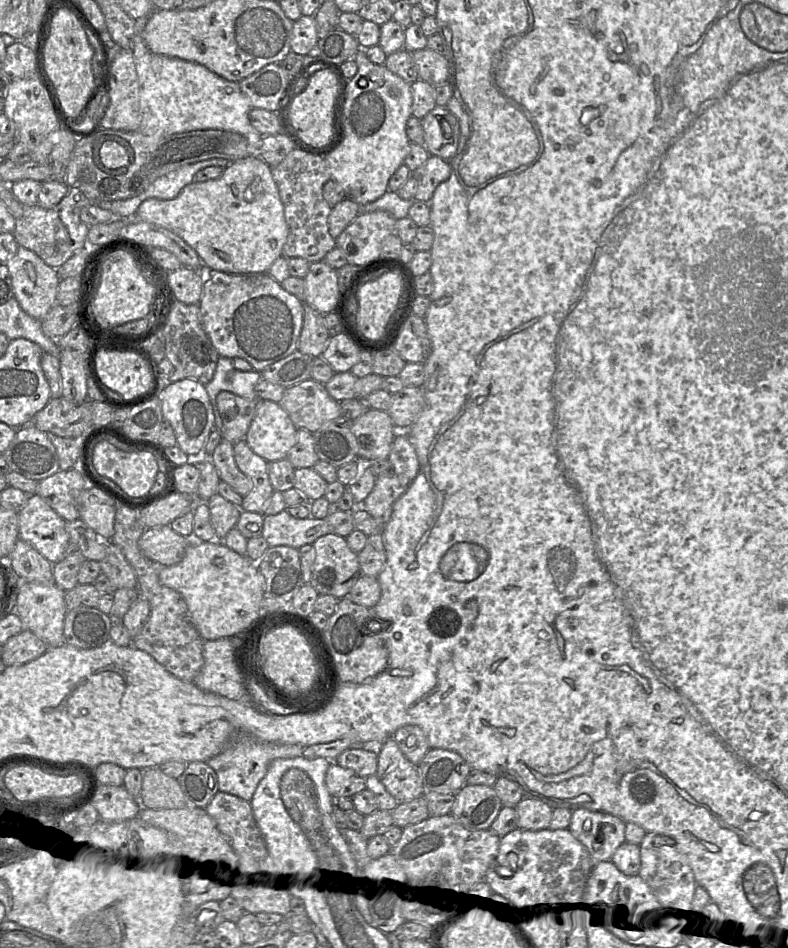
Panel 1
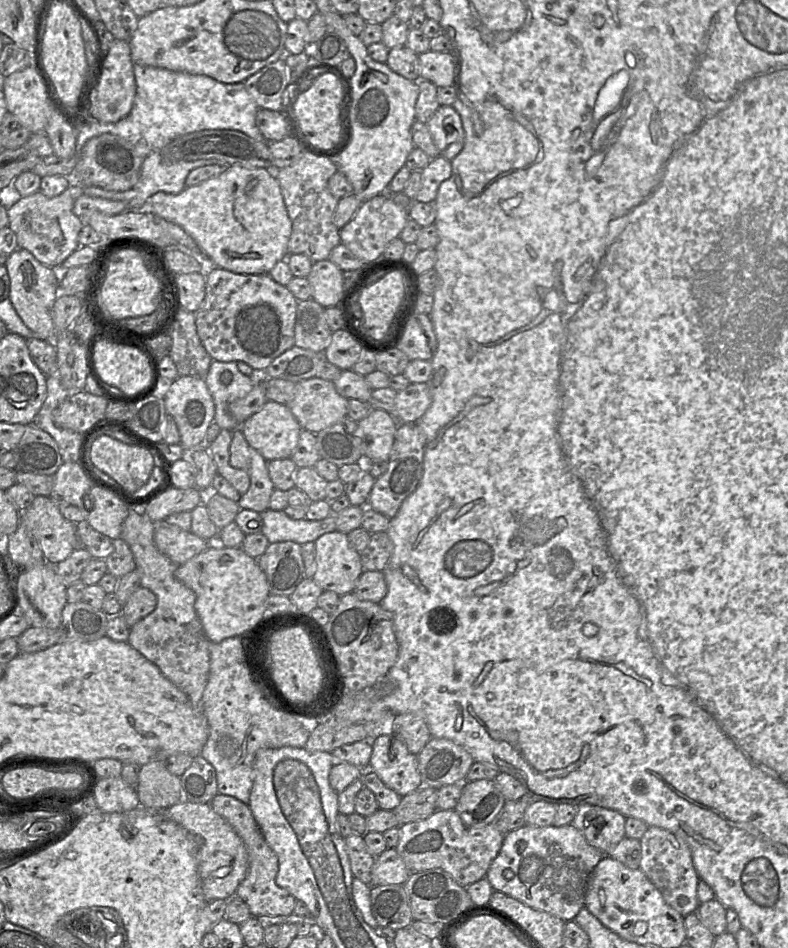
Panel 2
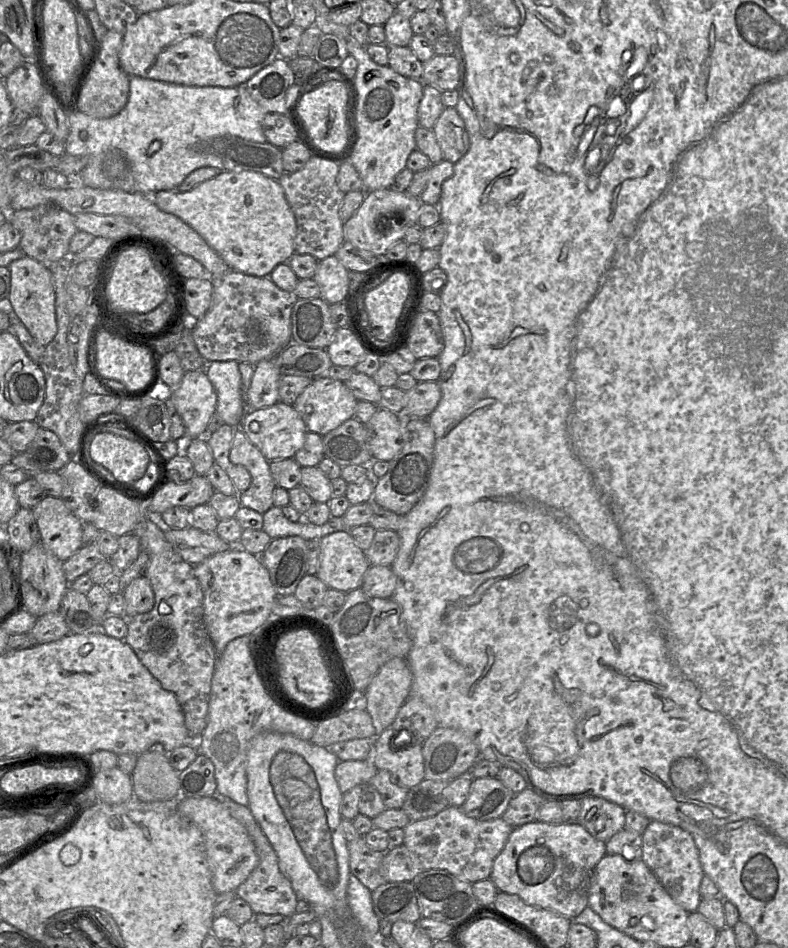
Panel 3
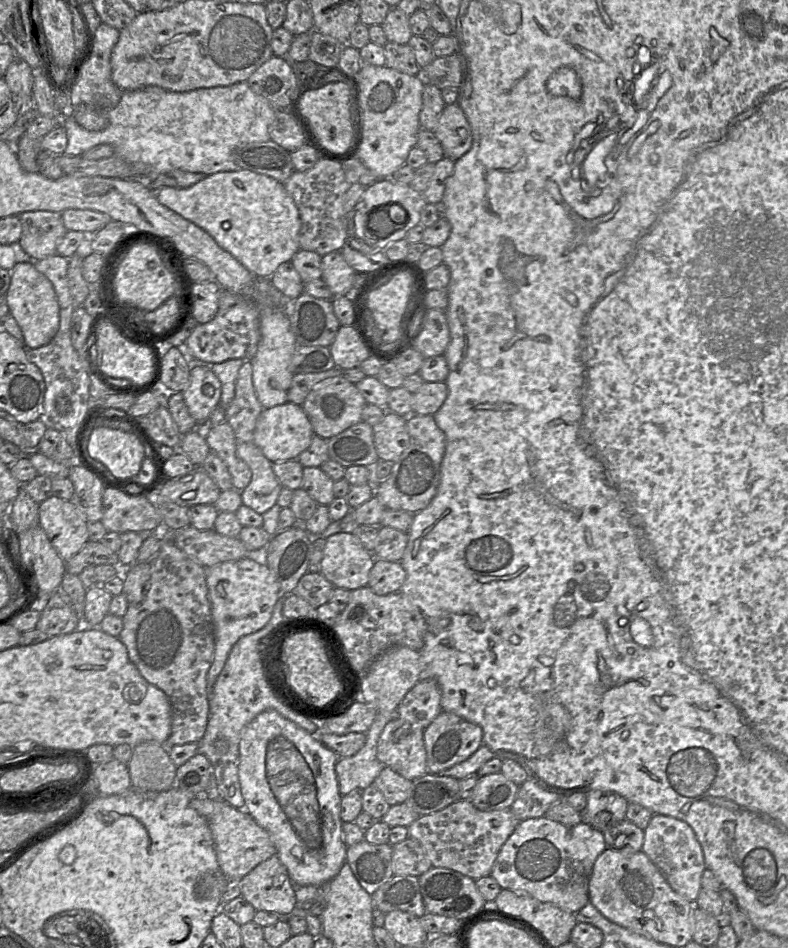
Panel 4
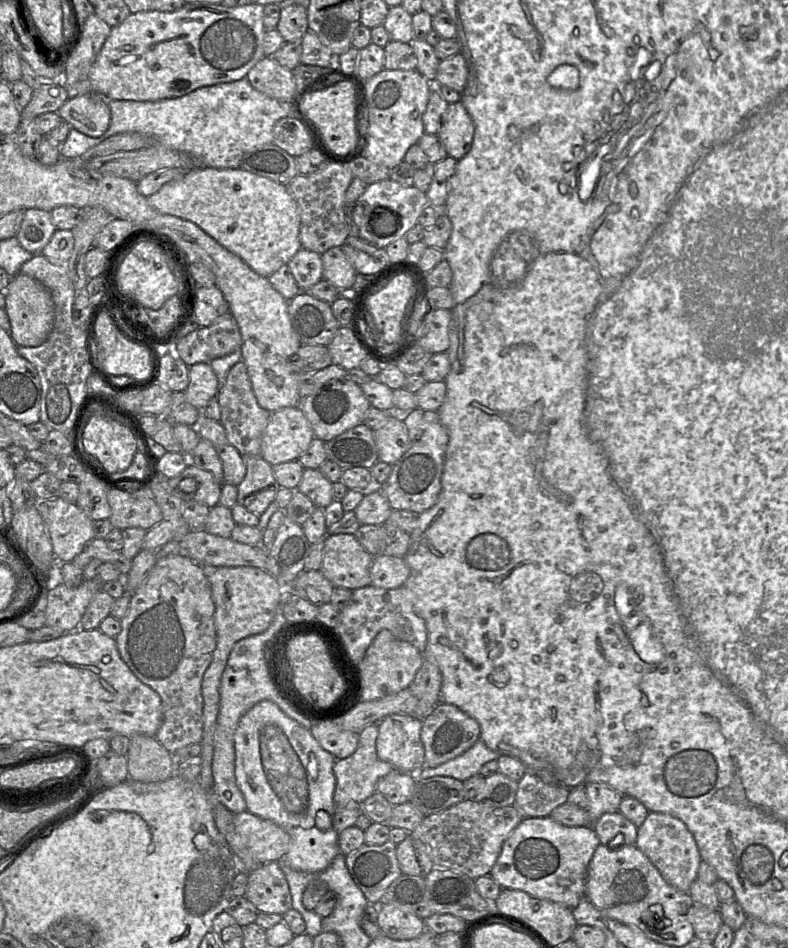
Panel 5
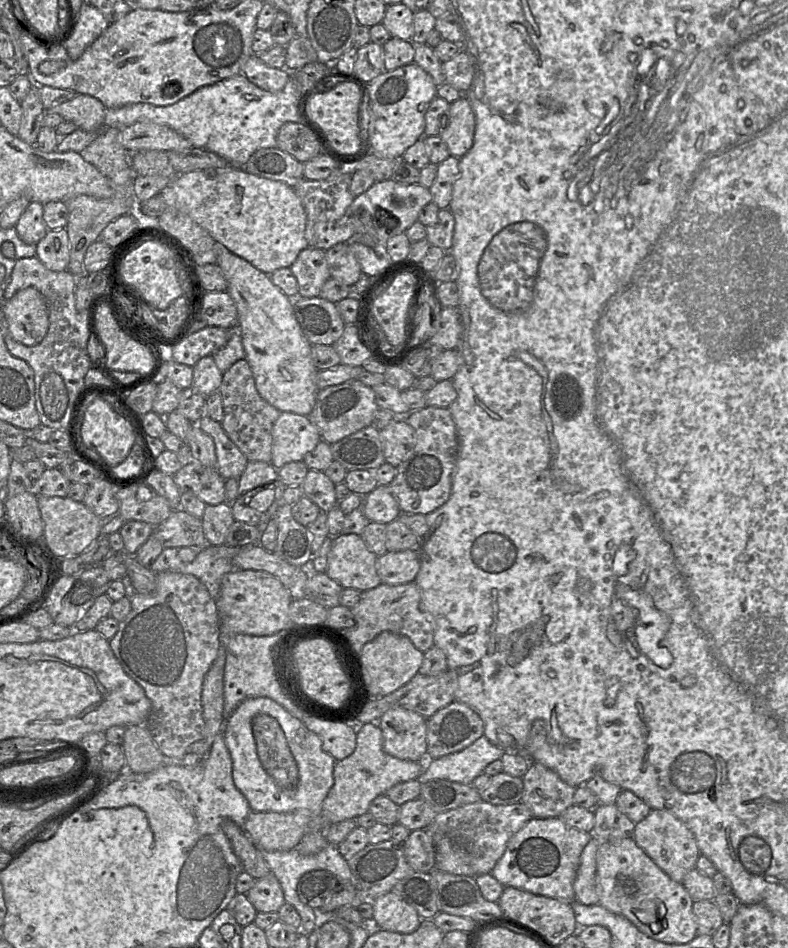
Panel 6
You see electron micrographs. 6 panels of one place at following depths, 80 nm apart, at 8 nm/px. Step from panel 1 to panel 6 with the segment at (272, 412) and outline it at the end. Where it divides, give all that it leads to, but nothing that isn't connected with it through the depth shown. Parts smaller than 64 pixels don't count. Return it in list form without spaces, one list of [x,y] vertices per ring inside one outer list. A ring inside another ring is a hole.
[[[281,412],[272,429],[271,464],[279,469],[293,461],[303,461],[314,450],[321,435],[305,415]]]

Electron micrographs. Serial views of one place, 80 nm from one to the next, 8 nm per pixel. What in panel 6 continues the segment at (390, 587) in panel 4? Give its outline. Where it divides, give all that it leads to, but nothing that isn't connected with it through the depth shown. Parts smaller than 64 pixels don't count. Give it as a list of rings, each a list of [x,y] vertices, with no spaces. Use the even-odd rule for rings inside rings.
[[[418,548],[387,551],[376,560],[376,571],[381,582],[389,585],[414,582],[419,568]]]

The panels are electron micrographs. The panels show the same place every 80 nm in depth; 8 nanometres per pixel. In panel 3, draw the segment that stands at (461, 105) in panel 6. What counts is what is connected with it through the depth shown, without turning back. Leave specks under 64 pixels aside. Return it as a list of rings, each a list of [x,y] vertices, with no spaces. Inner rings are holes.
[[[444,107],[432,130],[443,153],[443,159],[454,164],[467,153],[468,132],[455,107]]]

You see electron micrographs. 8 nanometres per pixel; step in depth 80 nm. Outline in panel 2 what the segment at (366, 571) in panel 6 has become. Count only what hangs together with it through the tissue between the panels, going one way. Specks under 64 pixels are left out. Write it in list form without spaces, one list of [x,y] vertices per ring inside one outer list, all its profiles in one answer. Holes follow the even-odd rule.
[[[335,530],[320,536],[315,541],[315,562],[316,572],[312,579],[323,591],[333,591],[339,596],[354,592],[363,568],[360,553],[352,547],[347,534]]]

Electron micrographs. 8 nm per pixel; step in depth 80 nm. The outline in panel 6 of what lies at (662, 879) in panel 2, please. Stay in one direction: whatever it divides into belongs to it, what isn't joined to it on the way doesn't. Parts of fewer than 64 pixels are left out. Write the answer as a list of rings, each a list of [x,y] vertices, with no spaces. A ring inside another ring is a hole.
[[[652,809],[642,821],[635,824],[636,844],[672,880],[682,883],[685,875],[695,868],[700,850],[692,832],[672,813],[662,809]]]

